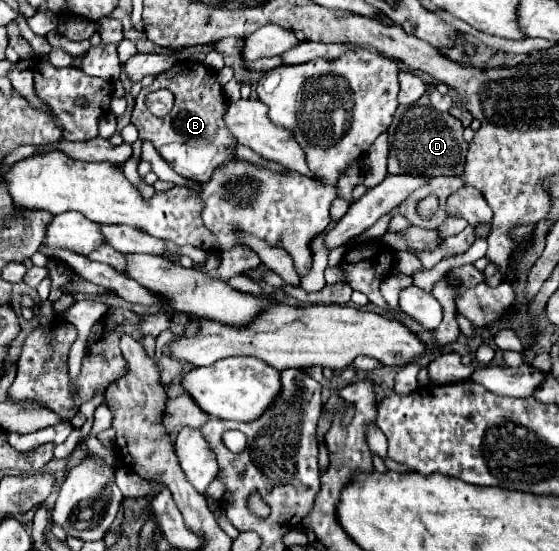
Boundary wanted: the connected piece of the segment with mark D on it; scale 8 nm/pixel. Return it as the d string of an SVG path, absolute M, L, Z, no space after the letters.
M429 90L409 106L399 106L393 124L389 126L389 174L425 174L425 176L455 176L463 172L465 156L467 156L467 142L463 138L463 124L459 118L437 112L431 106Z

